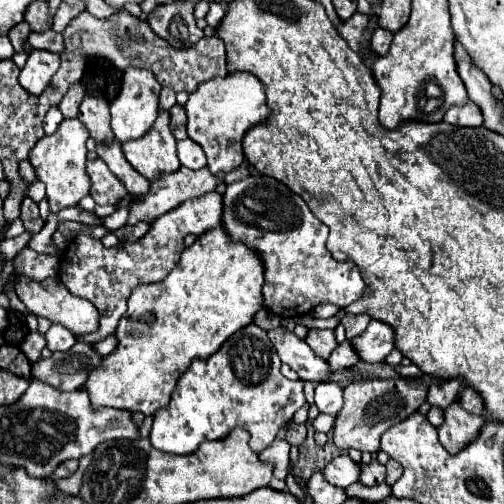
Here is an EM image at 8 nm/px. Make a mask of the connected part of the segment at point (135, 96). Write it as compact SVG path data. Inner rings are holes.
M126 68L124 76L122 76L122 86L120 86L120 92L118 96L110 102L110 128L114 132L114 136L120 140L120 142L126 142L126 140L136 140L140 136L144 136L156 116L158 116L158 94L160 94L160 84L158 80L154 78L154 74L150 70L144 70L144 68Z

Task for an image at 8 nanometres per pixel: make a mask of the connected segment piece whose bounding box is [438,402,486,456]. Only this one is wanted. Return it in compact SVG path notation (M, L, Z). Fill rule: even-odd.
M454 402L450 408L444 410L444 424L438 428L442 446L448 450L448 454L454 456L478 438L484 422L486 420L482 416L474 416L460 408L458 402Z

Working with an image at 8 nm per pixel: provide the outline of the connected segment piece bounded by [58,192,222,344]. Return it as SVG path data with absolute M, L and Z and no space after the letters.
M210 192L206 196L186 200L178 208L160 216L150 226L148 234L136 242L122 242L114 248L104 248L101 240L94 238L88 232L88 228L82 228L80 232L76 232L74 240L60 256L60 268L58 268L60 280L74 296L90 300L98 308L98 312L104 314L104 322L100 322L98 330L86 336L76 336L76 340L94 344L110 336L118 320L126 312L126 300L132 288L136 288L138 284L164 280L180 260L180 254L184 250L184 236L186 234L200 236L202 232L218 228L220 218L222 218L222 196L218 192Z

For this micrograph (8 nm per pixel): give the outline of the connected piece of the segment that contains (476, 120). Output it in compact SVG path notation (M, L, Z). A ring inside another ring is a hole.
M466 102L462 108L450 108L444 116L444 122L452 124L452 126L478 128L478 126L482 126L482 112L478 112L476 104Z

